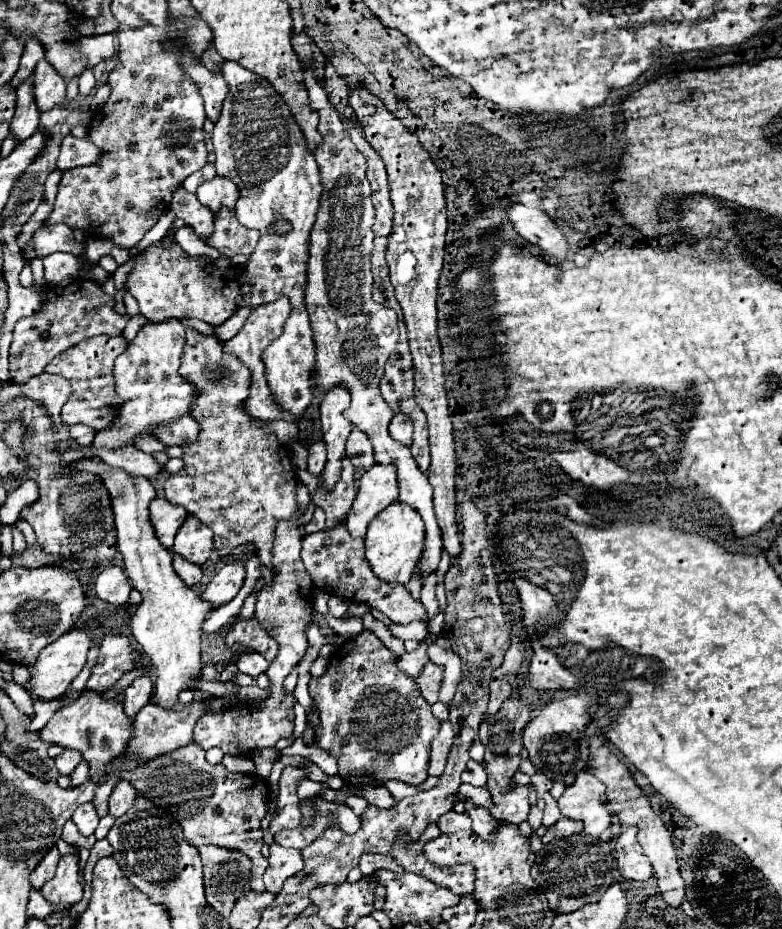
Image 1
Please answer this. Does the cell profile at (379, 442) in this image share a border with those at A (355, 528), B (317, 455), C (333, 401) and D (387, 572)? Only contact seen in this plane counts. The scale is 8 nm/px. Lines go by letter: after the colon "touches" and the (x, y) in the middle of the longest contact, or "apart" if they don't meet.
A: touches (396, 475)
B: apart
C: touches (349, 402)
D: touches (423, 526)

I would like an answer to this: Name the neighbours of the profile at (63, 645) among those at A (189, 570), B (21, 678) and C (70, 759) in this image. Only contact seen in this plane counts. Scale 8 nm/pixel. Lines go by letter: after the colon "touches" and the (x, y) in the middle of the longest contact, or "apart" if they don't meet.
A: apart
B: touches (30, 677)
C: apart

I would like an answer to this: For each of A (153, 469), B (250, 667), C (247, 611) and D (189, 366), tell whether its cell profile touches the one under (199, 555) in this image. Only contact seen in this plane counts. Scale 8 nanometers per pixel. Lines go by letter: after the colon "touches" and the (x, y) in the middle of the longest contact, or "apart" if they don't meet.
A: apart
B: apart
C: apart
D: touches (206, 525)

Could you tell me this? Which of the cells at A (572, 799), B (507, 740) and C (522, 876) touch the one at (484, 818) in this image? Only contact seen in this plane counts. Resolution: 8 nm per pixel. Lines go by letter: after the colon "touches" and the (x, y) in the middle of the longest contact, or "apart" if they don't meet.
A: apart
B: touches (493, 817)
C: touches (485, 839)

